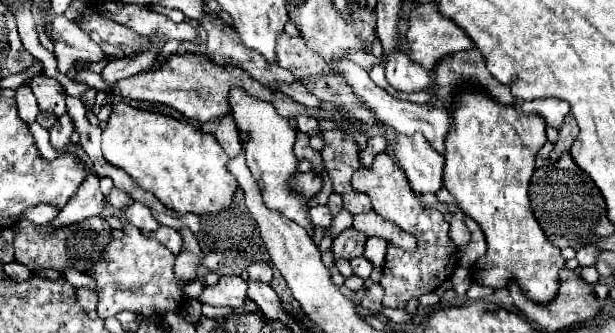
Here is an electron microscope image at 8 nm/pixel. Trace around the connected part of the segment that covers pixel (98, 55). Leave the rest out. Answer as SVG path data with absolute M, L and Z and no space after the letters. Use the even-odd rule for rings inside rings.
M65 16L53 18L53 30L49 34L55 54L57 54L57 70L65 74L73 60L85 60L85 62L101 62L107 58L107 54L101 50L99 44L95 44L89 34L85 34L75 22L65 20Z

